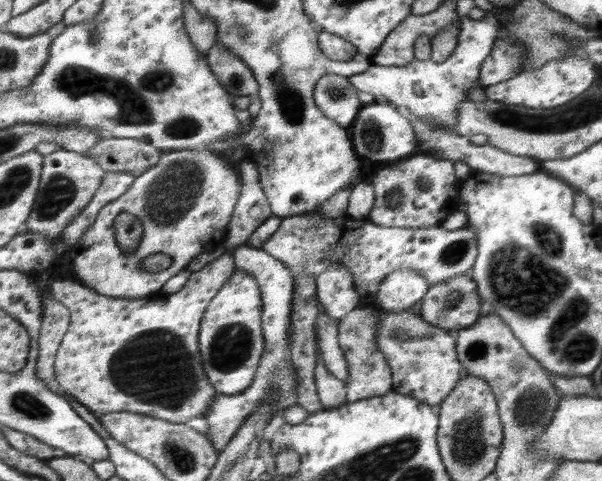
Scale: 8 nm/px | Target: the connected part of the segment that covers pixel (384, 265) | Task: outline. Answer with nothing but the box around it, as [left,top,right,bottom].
[259,214,479,300]

